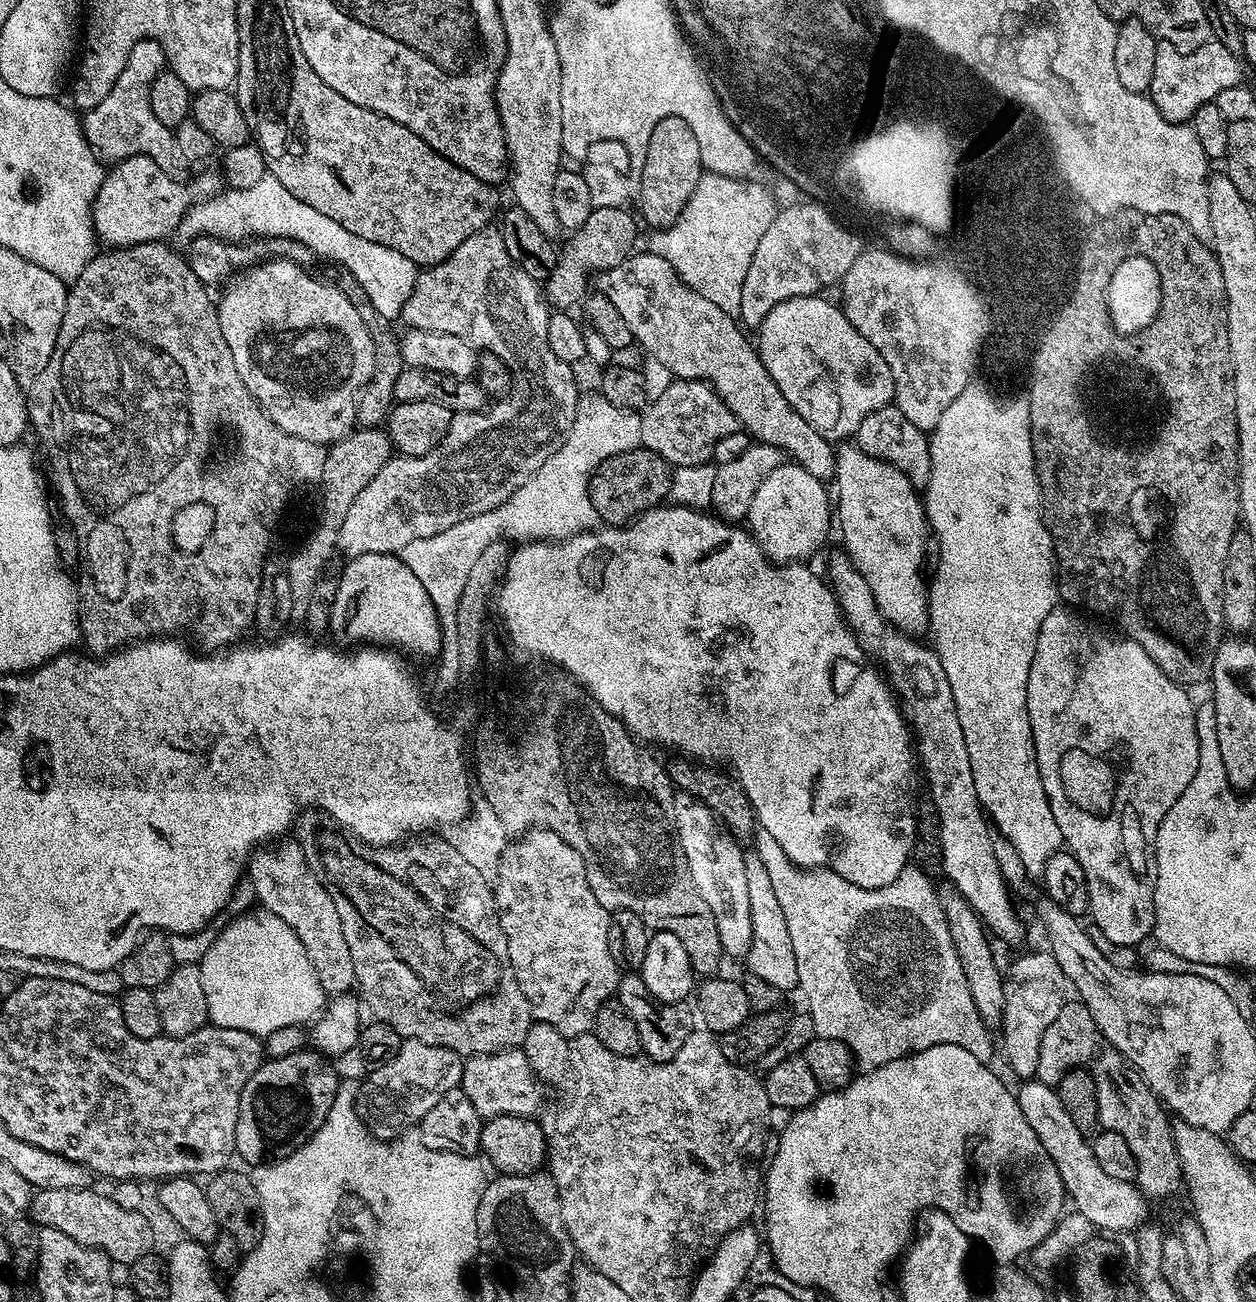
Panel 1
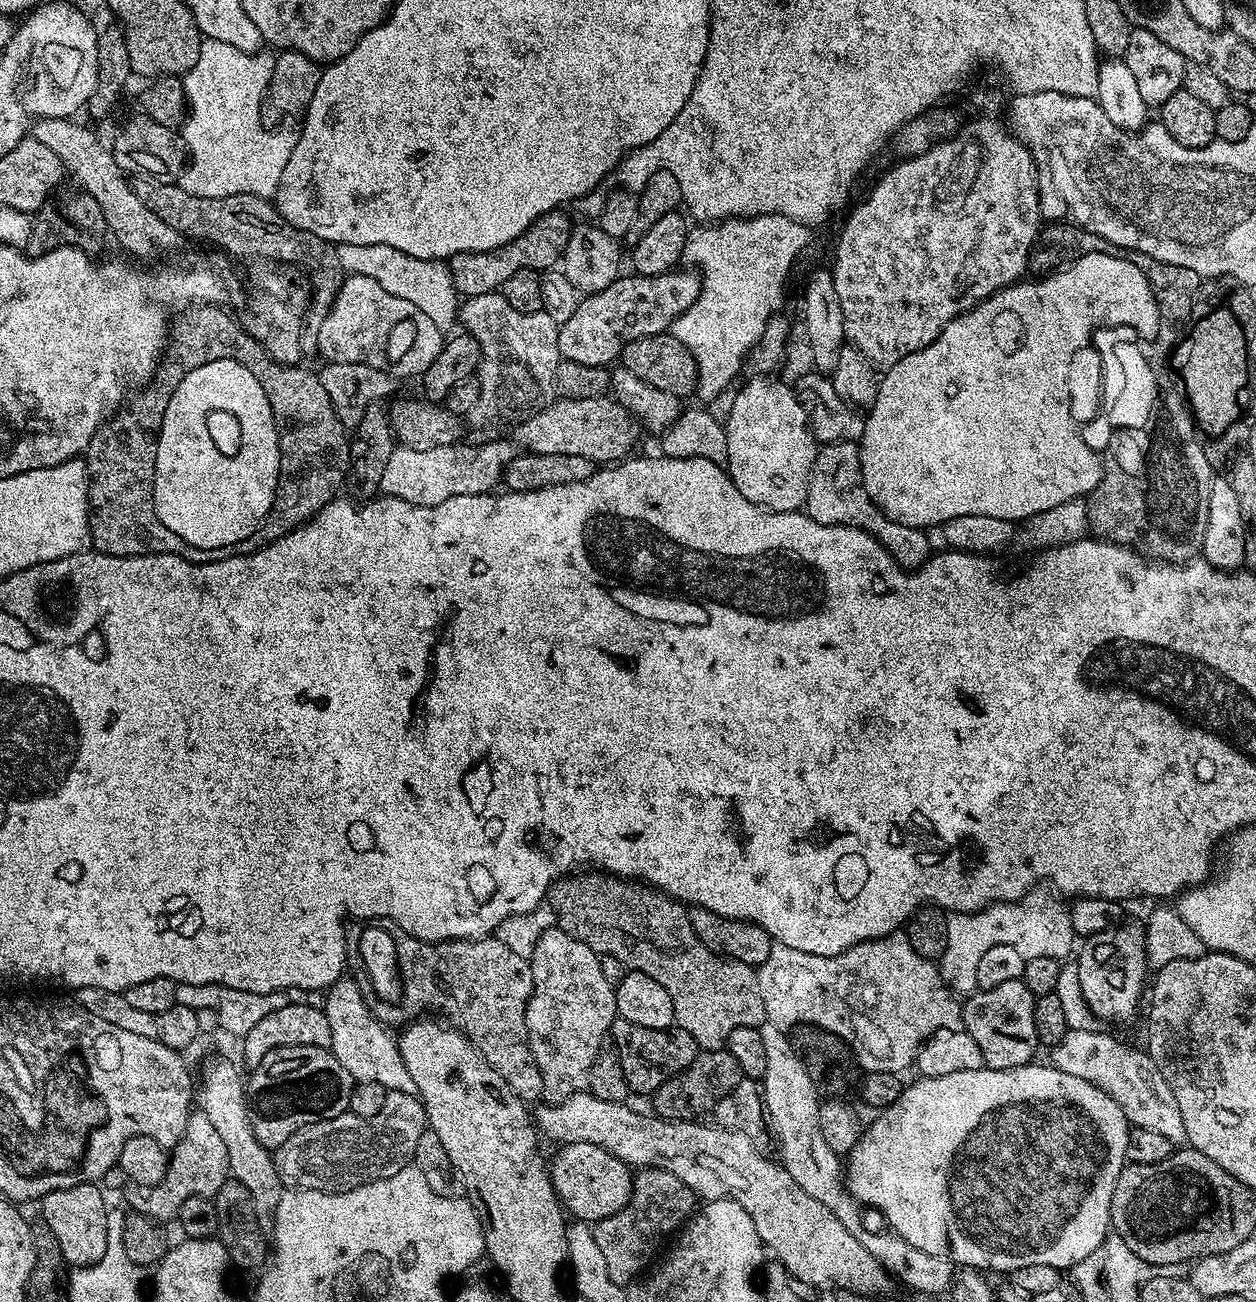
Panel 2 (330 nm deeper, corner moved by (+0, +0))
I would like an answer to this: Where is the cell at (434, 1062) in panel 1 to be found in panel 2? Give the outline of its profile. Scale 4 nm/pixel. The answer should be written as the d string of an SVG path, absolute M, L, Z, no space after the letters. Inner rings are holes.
M389 1092L382 1110L370 1118L362 1118L353 1112L338 1114L338 1118L326 1118L310 1126L302 1126L282 1146L274 1150L276 1169L285 1185L309 1188L315 1192L347 1192L363 1184L373 1184L375 1180L388 1180L398 1170L402 1170L415 1157L418 1138L426 1130L424 1103L419 1096L410 1092Z

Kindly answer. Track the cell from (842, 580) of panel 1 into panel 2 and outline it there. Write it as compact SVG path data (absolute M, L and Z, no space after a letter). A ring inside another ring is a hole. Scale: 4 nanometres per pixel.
M851 440L841 444L825 444L817 451L808 487L806 514L814 518L814 522L866 530L900 565L909 570L921 568L930 555L929 533L925 529L894 522L866 494L860 473L860 446Z

